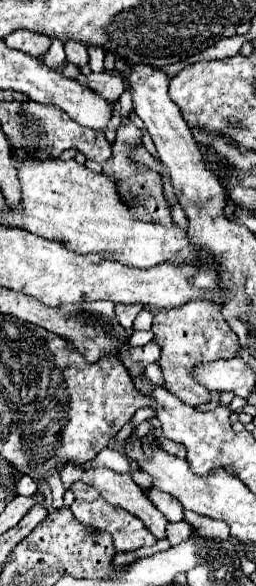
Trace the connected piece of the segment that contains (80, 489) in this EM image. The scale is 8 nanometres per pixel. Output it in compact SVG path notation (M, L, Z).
M77 481L77 483L73 483L71 491L75 493L75 503L71 505L71 511L73 511L73 515L79 519L79 523L83 523L85 527L97 529L97 531L107 531L107 533L111 533L113 543L115 543L115 549L117 549L119 553L123 553L123 551L135 551L135 549L139 549L139 547L149 547L149 545L153 545L153 543L157 541L155 535L149 533L149 529L141 523L139 517L135 517L133 513L123 511L121 507L109 505L93 487L89 487L89 485Z

